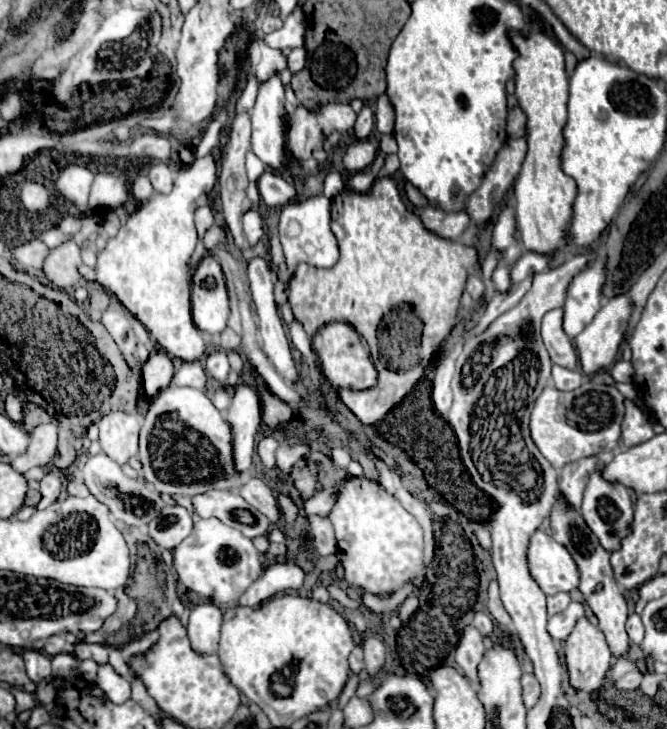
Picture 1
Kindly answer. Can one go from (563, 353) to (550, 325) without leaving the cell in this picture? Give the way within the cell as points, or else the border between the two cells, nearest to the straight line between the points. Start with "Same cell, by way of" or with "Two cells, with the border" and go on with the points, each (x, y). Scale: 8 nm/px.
Same cell, by way of (553, 339)

